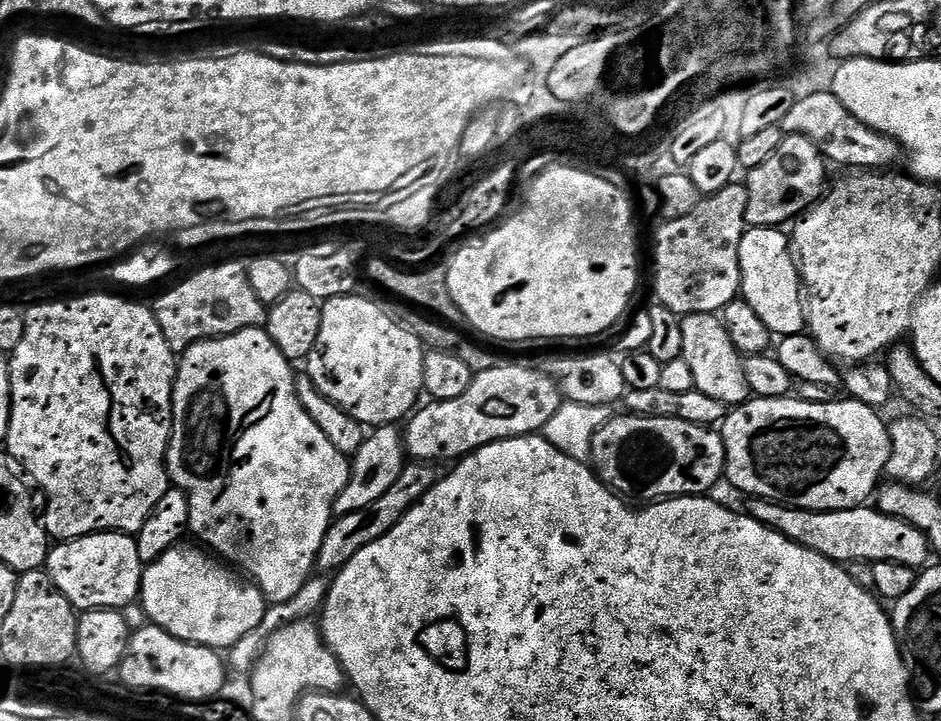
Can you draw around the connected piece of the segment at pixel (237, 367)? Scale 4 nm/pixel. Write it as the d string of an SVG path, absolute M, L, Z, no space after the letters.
M247 328L229 336L220 336L216 340L203 340L185 350L178 360L176 381L172 391L172 437L168 443L168 474L171 483L181 488L188 496L188 526L191 535L196 535L201 540L197 541L205 549L211 550L217 557L223 558L229 565L239 569L241 573L249 572L244 574L251 577L264 595L264 599L273 605L284 604L287 600L294 599L307 586L312 572L317 571L316 559L322 550L322 542L326 538L328 528L333 522L336 499L348 485L352 473L349 457L341 454L330 443L330 438L326 438L326 434L318 430L314 418L306 414L296 393L297 373L292 372L292 368L293 365L284 357L282 350L274 346L267 330Z

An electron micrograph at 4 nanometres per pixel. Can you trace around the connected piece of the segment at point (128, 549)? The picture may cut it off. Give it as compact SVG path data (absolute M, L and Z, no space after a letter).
M95 532L57 543L48 553L46 571L77 613L83 614L103 608L123 610L127 604L137 603L145 567L138 554L135 535Z

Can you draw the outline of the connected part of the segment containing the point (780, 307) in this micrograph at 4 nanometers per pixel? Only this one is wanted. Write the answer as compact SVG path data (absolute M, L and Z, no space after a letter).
M749 227L738 250L740 296L772 332L773 337L793 336L806 328L806 300L802 295L800 269L787 235L780 228Z

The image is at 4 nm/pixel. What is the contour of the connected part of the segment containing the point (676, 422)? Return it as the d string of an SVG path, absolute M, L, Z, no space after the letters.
M613 415L612 419L594 434L591 467L600 481L621 497L637 496L640 502L659 502L677 496L708 496L719 480L725 479L726 450L724 437L715 427L682 422L678 418L661 416Z

